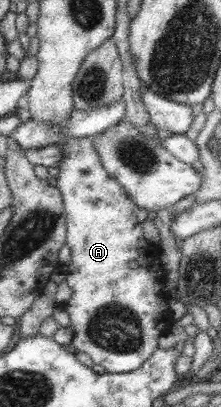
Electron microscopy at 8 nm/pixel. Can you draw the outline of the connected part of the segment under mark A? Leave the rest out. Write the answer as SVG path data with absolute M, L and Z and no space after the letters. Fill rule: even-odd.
M62 137L56 146L64 154L57 166L56 187L65 213L65 245L72 257L71 262L62 267L66 285L72 291L64 307L73 333L71 344L109 374L123 374L140 367L157 348L158 337L171 329L173 321L168 309L165 271L161 268L158 250L143 237L136 220L138 207L102 168L92 137Z

